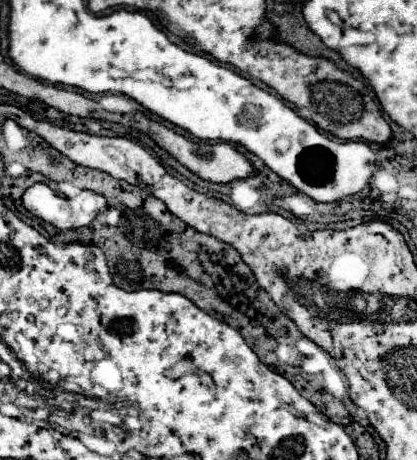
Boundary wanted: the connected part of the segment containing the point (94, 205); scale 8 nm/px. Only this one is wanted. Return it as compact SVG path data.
M33 184L23 194L23 206L55 228L69 230L87 226L101 208L107 206L107 200L91 190L81 190L75 198L63 198L57 196L49 184Z

